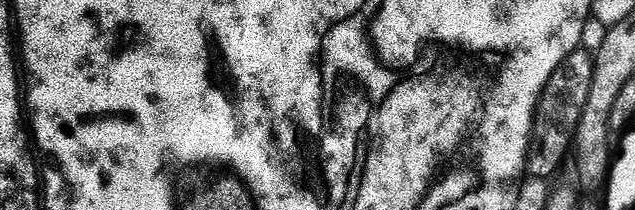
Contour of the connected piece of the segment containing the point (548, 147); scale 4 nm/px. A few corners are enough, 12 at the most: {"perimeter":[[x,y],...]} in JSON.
{"perimeter":[[568,55],[538,97],[525,172],[571,156],[594,58]]}

